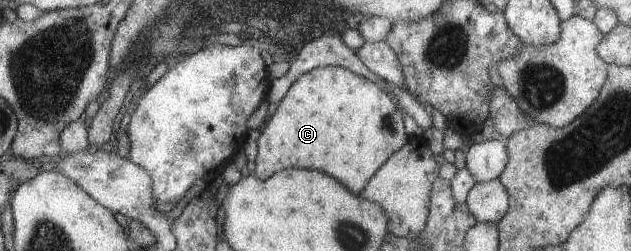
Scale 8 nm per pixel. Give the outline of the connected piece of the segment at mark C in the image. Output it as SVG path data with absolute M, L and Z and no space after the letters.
M333 65L317 67L300 74L278 102L273 115L255 141L255 178L267 180L281 169L309 168L337 179L353 194L365 188L369 178L391 154L397 152L407 138L404 130L404 112L387 91L361 75Z

